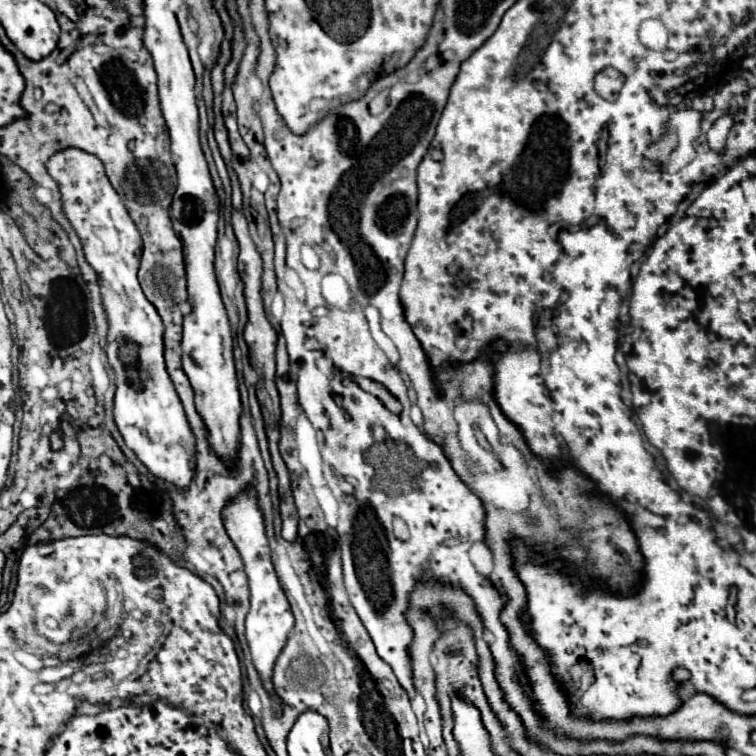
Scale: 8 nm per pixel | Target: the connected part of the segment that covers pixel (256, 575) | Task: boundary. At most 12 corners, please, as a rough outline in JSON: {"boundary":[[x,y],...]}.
{"boundary":[[256,493],[224,509],[250,583],[246,639],[274,711],[272,669],[294,627]]}

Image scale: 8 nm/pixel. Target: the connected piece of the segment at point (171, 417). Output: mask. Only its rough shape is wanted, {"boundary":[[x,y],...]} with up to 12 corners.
{"boundary":[[50,157],[98,275],[114,421],[148,471],[186,491],[194,435],[164,365],[164,325],[138,283],[142,237],[104,165]]}

